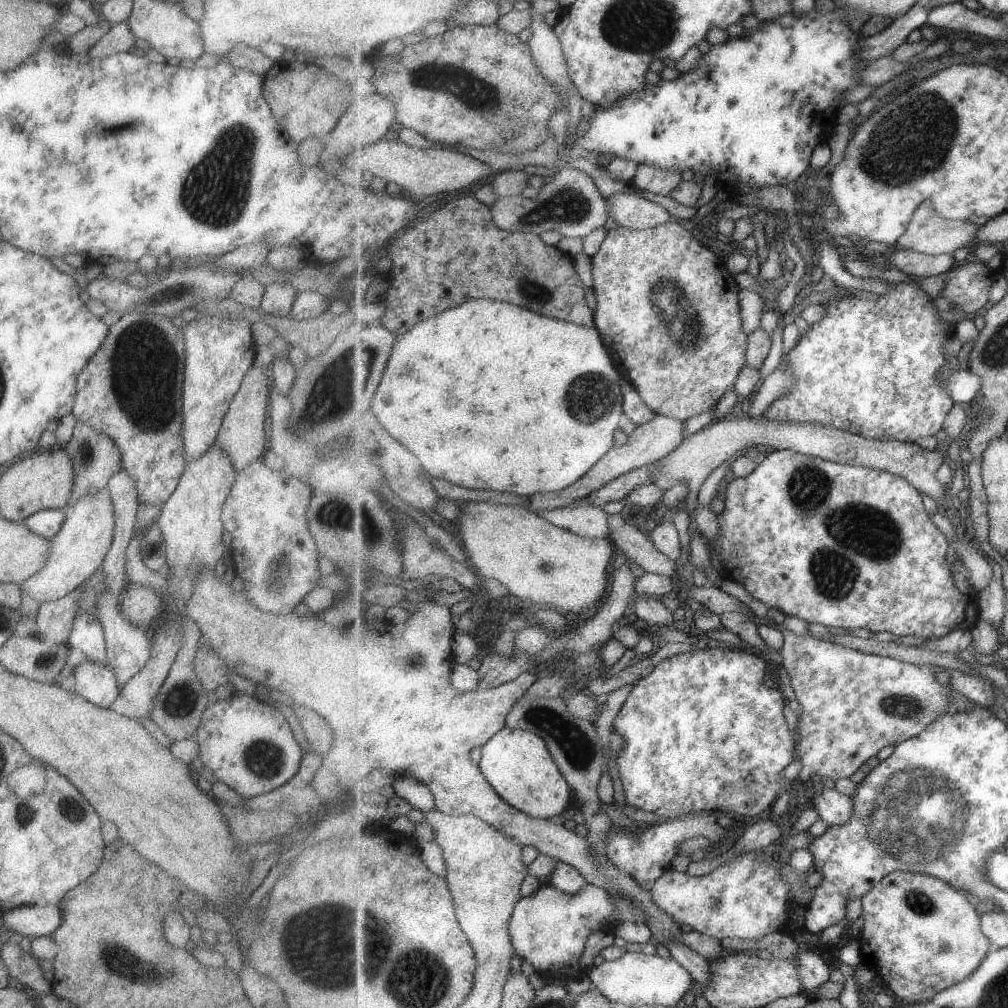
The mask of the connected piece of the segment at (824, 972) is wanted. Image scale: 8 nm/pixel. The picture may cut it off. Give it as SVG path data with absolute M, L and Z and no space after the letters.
M803 951L797 956L797 963L801 974L801 982L806 992L826 984L832 978L830 964L822 955L812 951Z

